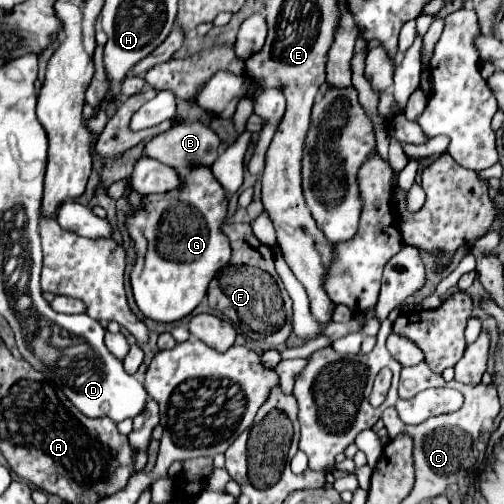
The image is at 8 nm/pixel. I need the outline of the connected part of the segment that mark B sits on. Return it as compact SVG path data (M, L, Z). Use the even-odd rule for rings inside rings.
M199 121L197 123L175 123L169 131L157 135L145 145L145 155L177 169L179 173L185 173L187 169L193 169L197 165L211 167L215 159L219 157L219 143L221 143L219 137L207 125Z

